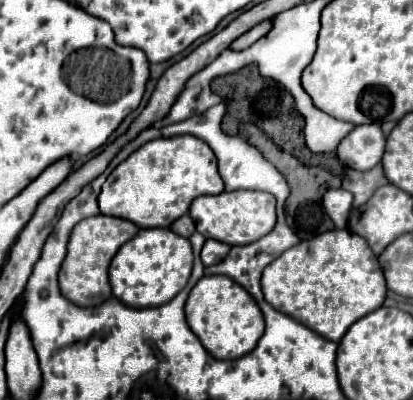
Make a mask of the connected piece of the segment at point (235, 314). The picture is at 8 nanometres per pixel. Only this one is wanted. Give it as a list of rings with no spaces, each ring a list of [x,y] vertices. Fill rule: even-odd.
[[[203,276],[191,290],[185,306],[187,324],[203,348],[217,360],[235,360],[253,350],[263,336],[263,316],[255,300],[229,276]]]

